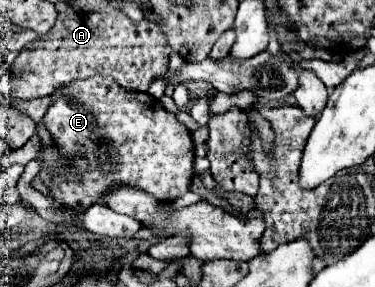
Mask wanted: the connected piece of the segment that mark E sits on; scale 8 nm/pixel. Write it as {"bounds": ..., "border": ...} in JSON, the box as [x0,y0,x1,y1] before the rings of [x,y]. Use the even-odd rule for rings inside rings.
{"bounds":[43,77,195,211],"border":[[[111,77],[71,81],[49,97],[53,101],[43,115],[43,125],[66,159],[65,164],[58,165],[59,171],[50,172],[53,187],[49,195],[55,201],[75,211],[87,209],[101,203],[103,193],[111,185],[135,185],[161,203],[171,203],[189,191],[195,159],[193,139],[185,125],[163,109],[159,99],[149,93],[123,89]],[[111,151],[115,151],[115,159],[111,159]],[[73,157],[87,161],[87,173],[71,167]]]}

